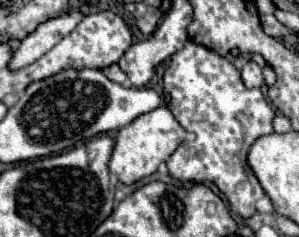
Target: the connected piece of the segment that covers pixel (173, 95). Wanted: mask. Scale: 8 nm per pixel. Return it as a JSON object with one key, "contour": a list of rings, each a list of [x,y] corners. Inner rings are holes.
{"contour":[[[192,39],[170,57],[162,81],[166,107],[172,111],[180,127],[194,135],[194,139],[182,141],[166,161],[170,175],[184,183],[184,171],[188,171],[188,183],[214,183],[228,199],[234,213],[244,219],[252,217],[256,213],[256,201],[264,195],[264,189],[248,167],[246,153],[258,137],[272,133],[274,109],[268,105],[260,89],[244,87],[240,71],[226,57],[208,51]]]}

